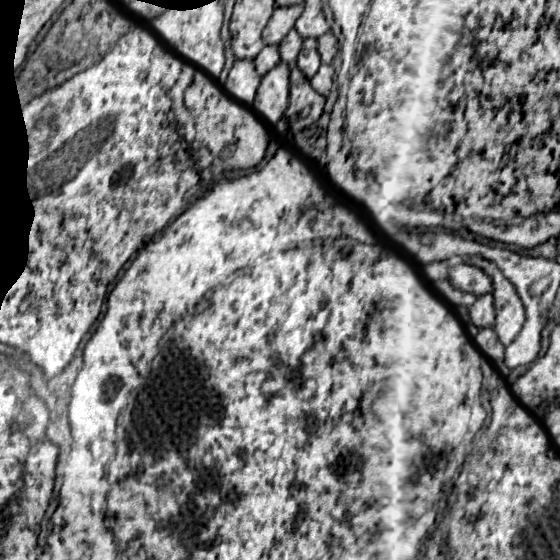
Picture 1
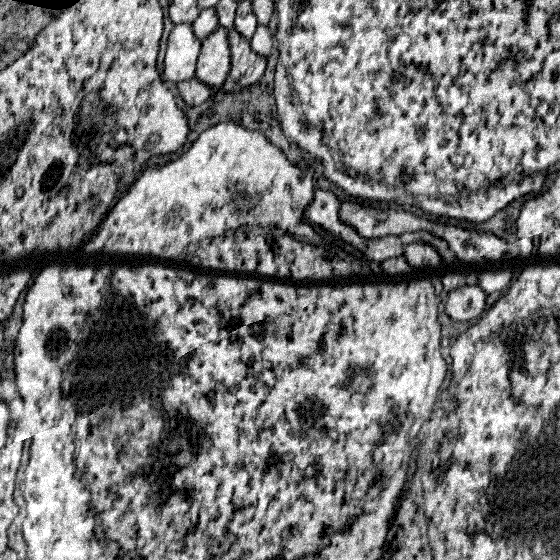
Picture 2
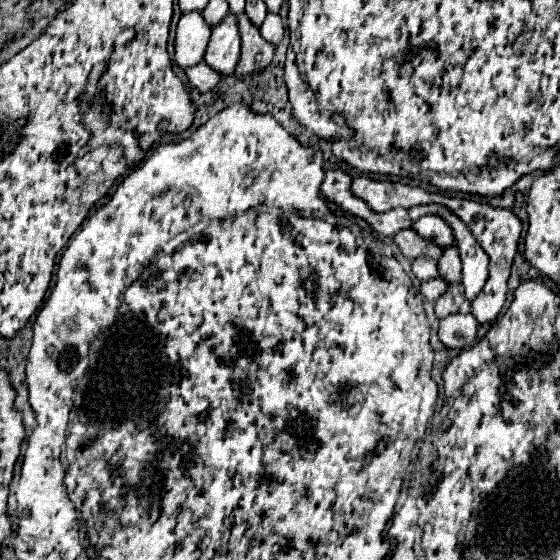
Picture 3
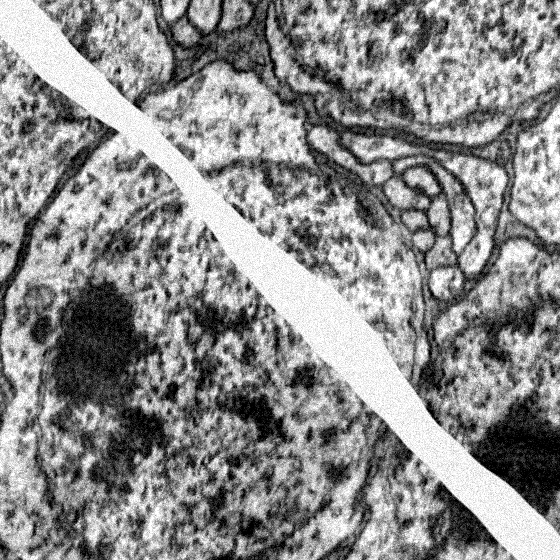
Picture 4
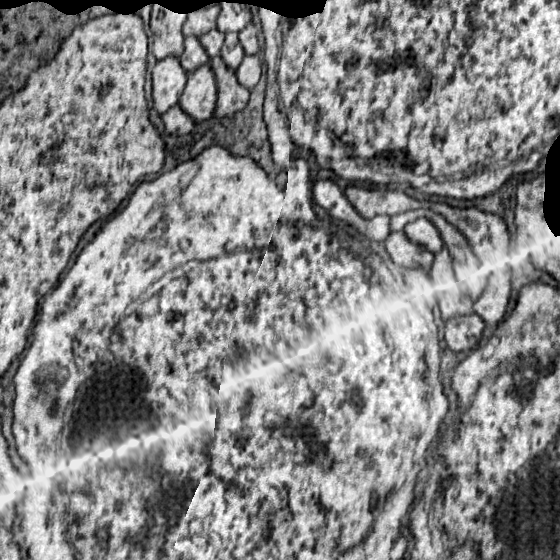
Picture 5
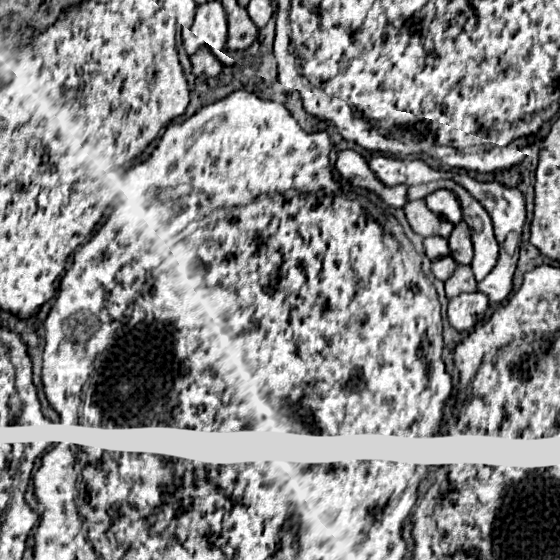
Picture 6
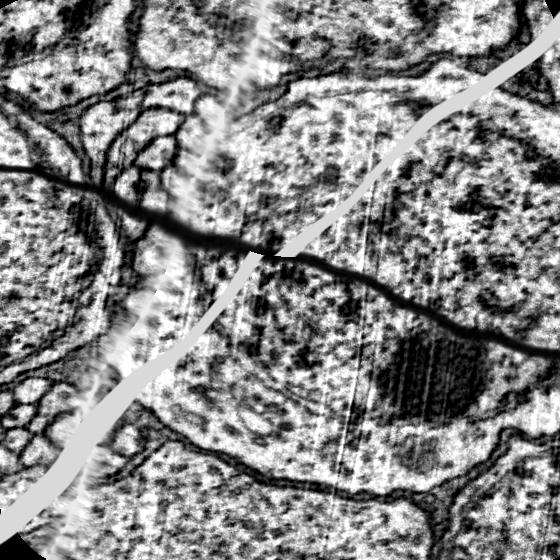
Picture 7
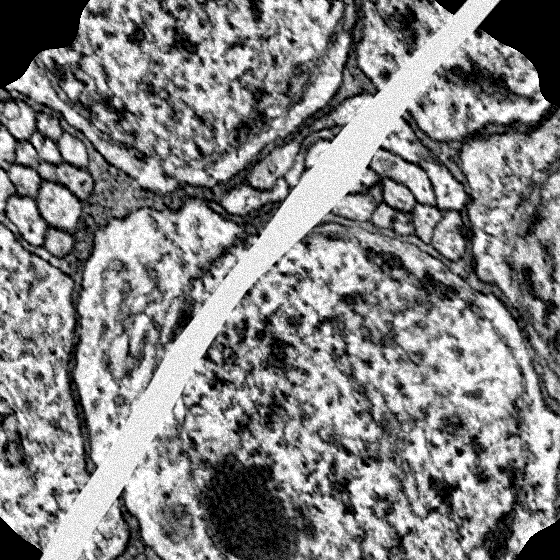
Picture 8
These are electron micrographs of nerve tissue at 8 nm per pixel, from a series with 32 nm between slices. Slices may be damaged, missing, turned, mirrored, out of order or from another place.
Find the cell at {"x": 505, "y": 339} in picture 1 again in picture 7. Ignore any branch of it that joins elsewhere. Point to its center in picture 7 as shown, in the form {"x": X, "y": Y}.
{"x": 149, "y": 123}

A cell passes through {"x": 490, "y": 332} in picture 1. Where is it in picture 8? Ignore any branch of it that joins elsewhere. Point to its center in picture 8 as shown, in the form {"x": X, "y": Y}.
{"x": 426, "y": 218}

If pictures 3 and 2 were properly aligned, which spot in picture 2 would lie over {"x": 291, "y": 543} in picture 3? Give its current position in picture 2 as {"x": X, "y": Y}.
{"x": 301, "y": 527}

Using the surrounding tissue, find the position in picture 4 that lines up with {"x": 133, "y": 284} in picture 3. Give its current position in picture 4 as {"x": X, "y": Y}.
{"x": 103, "y": 255}

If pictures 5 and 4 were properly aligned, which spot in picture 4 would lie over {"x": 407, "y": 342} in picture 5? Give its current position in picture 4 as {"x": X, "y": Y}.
{"x": 396, "y": 287}

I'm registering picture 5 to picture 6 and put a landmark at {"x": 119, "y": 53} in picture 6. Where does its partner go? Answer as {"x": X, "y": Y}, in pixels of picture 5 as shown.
{"x": 90, "y": 116}

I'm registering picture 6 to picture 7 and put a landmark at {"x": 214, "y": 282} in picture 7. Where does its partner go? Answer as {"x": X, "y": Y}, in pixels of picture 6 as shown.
{"x": 289, "y": 206}

